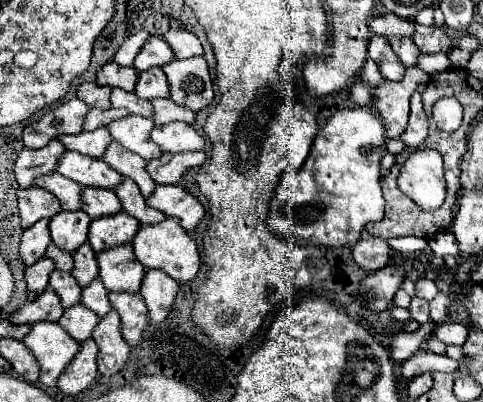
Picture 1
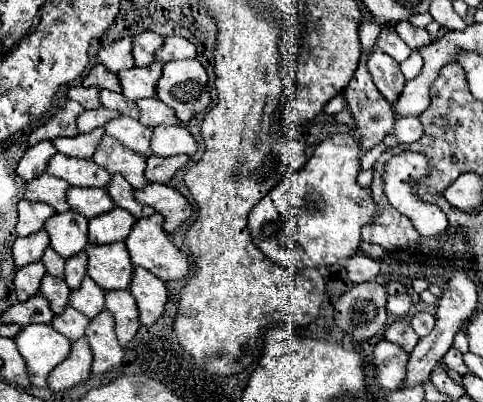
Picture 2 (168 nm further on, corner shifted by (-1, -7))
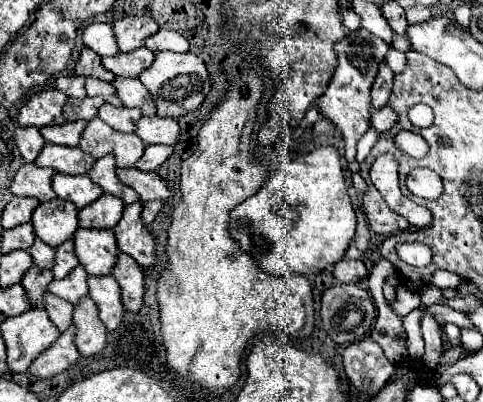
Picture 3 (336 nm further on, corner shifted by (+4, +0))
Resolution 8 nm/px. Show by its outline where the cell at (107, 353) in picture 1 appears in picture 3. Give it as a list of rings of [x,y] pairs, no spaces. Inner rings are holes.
[[[81,297],[73,311],[73,325],[75,325],[75,345],[83,357],[91,357],[105,347],[105,325],[99,319],[97,307],[93,305],[91,297]]]

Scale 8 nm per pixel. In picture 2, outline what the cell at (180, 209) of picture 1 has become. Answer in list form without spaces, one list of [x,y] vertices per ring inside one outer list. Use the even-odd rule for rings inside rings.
[[[148,184],[144,190],[136,190],[134,194],[140,204],[152,206],[164,216],[164,230],[168,234],[176,232],[192,216],[192,206],[188,204],[188,200],[170,186]]]

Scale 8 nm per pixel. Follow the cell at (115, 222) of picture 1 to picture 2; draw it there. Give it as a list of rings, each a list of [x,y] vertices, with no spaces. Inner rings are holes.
[[[114,208],[102,216],[96,216],[88,224],[88,242],[90,244],[114,244],[126,240],[136,218],[122,210]]]

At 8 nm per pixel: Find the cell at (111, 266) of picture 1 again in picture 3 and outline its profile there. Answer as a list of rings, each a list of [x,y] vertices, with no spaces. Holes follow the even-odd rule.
[[[77,229],[73,235],[73,245],[75,245],[75,255],[79,263],[85,267],[89,275],[109,275],[113,269],[113,261],[117,261],[117,241],[111,229]]]

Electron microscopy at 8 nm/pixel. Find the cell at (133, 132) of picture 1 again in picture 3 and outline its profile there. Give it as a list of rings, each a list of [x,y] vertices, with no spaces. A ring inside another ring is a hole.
[[[103,103],[99,107],[99,119],[103,119],[107,125],[121,133],[135,131],[135,123],[141,119],[141,109],[133,107],[113,107],[111,103]]]

